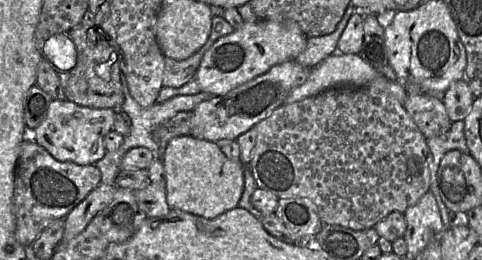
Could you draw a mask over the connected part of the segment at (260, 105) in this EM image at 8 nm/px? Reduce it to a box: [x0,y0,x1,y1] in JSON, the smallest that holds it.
[190,60,312,143]

